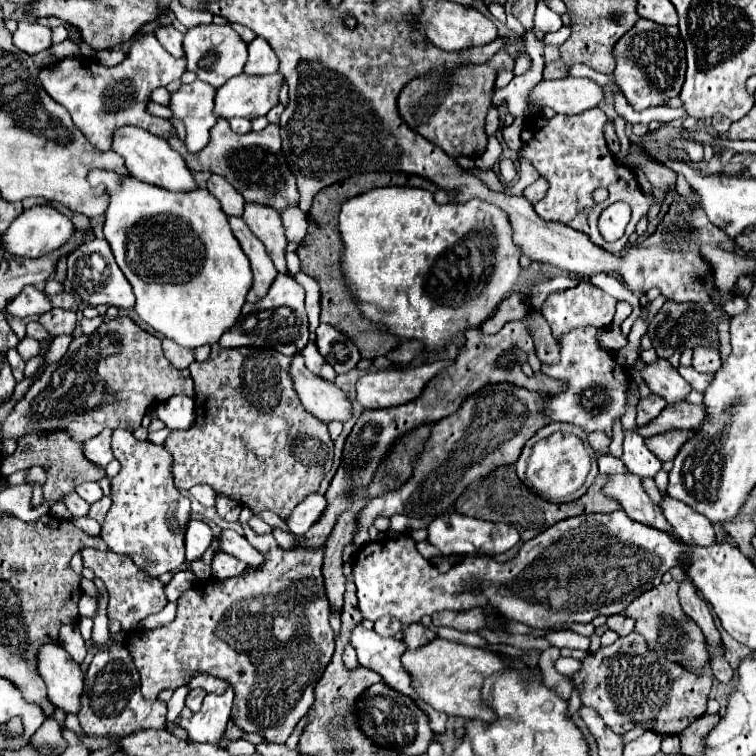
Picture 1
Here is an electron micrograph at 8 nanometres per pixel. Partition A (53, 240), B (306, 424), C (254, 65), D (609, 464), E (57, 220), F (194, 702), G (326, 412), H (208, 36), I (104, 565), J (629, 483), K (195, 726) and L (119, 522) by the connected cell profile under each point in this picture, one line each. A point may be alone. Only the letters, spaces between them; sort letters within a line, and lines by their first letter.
A E
B
C
D
F
G
H
I
J
K
L

